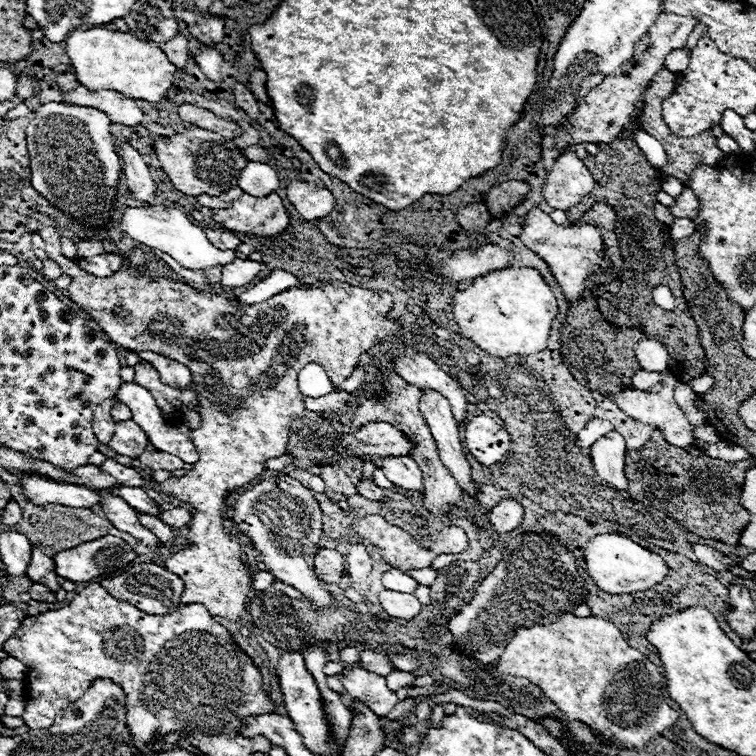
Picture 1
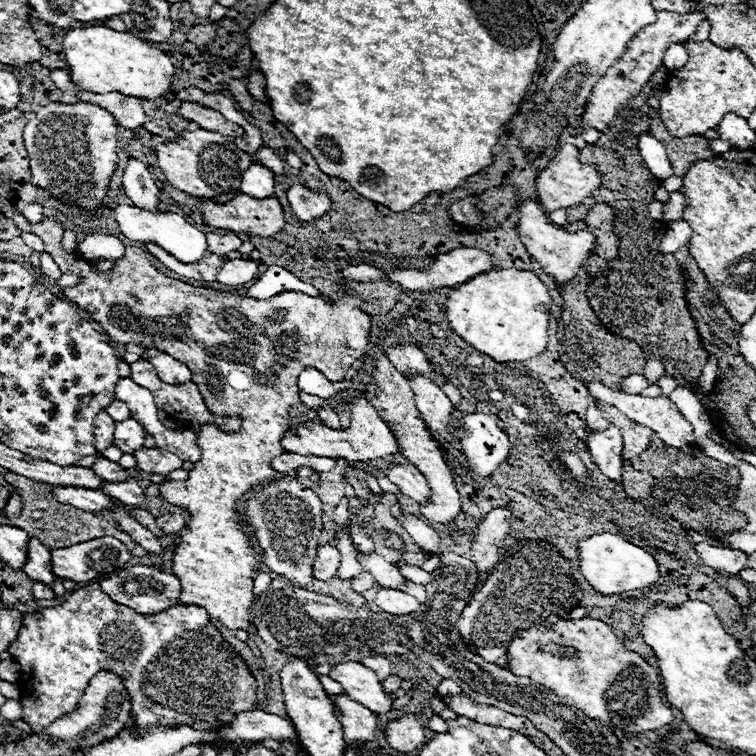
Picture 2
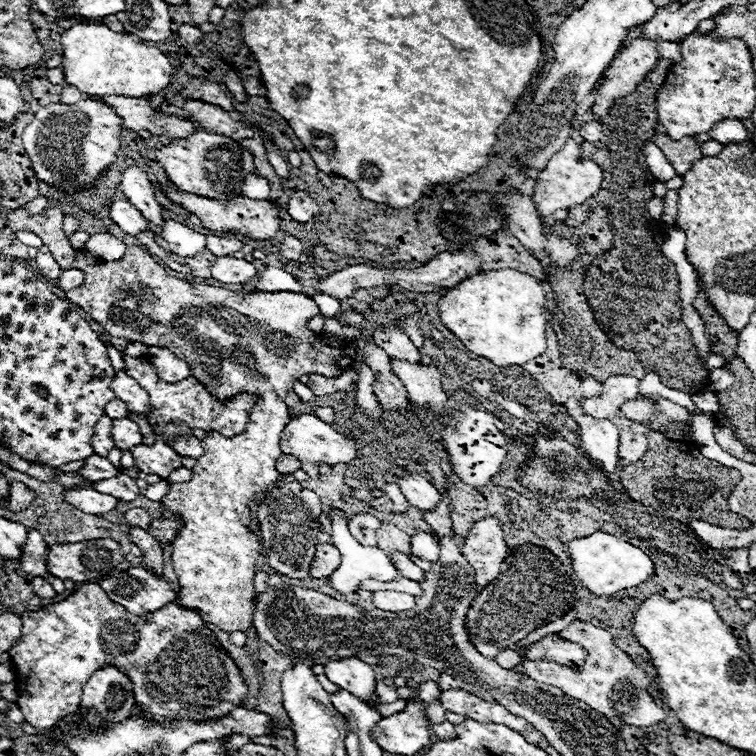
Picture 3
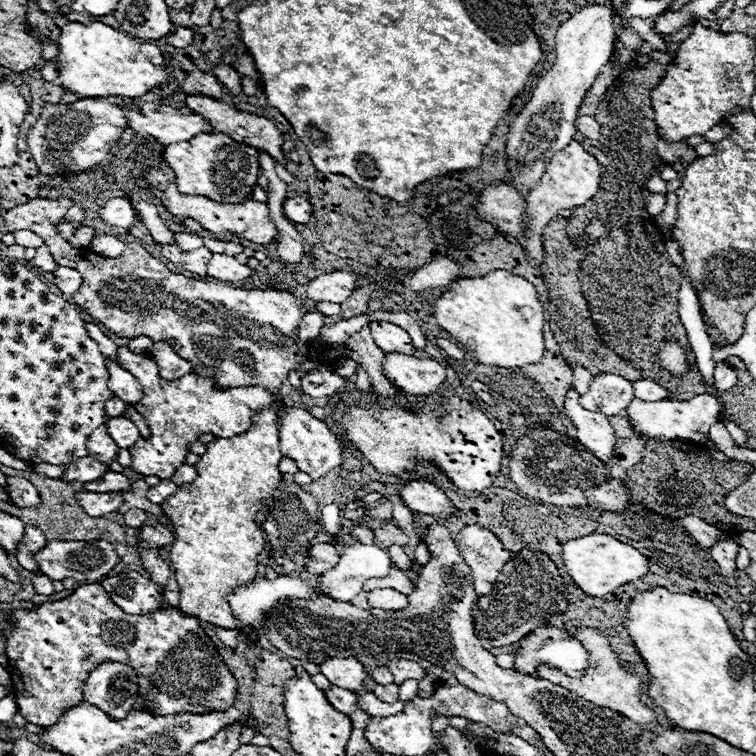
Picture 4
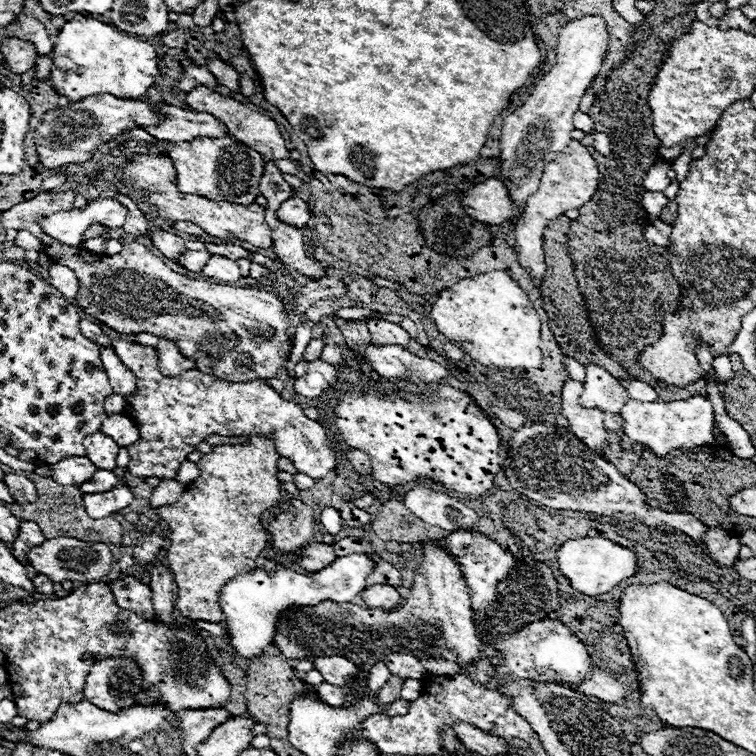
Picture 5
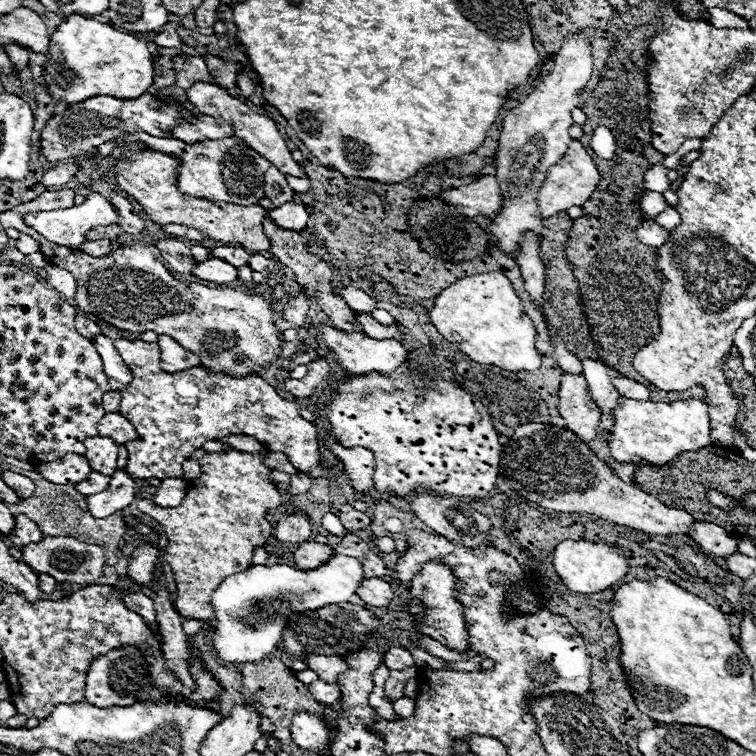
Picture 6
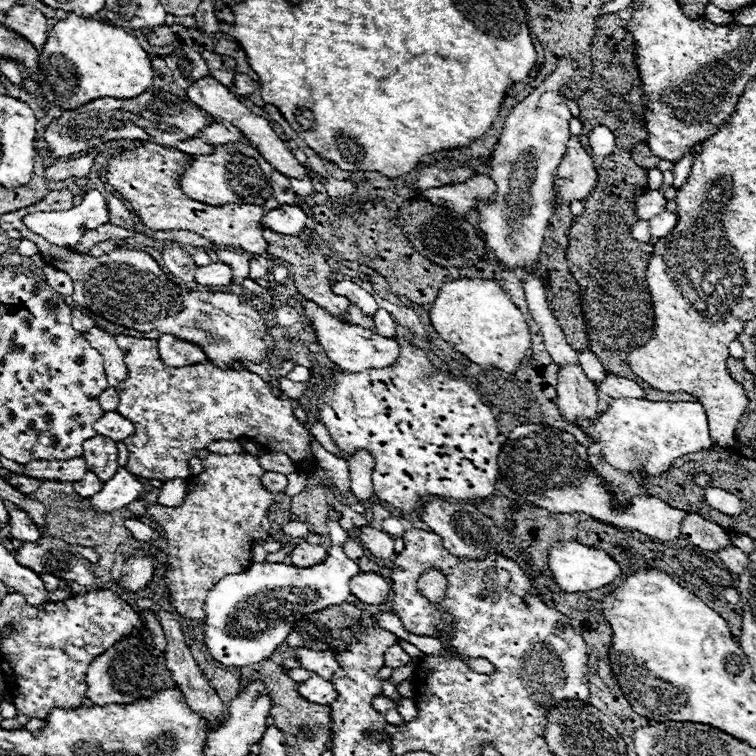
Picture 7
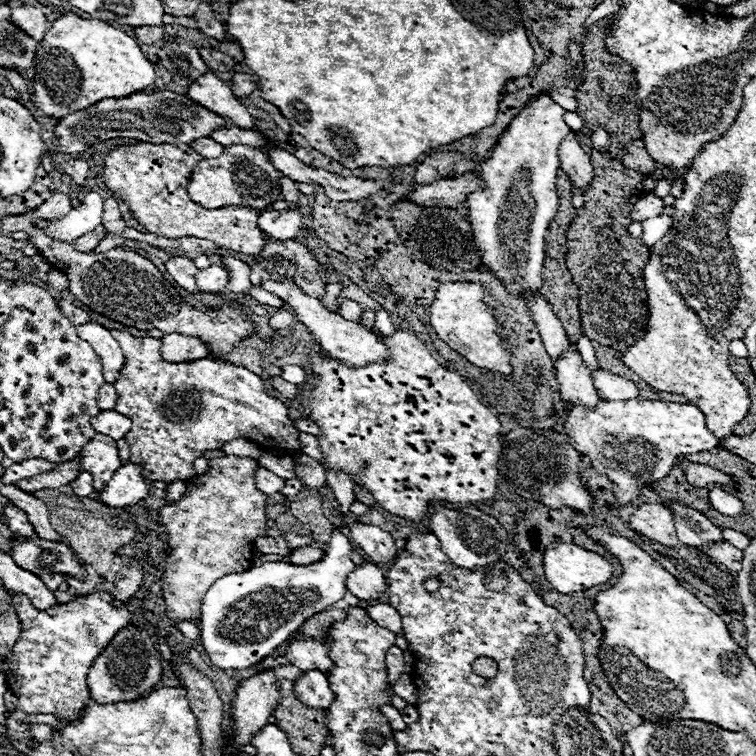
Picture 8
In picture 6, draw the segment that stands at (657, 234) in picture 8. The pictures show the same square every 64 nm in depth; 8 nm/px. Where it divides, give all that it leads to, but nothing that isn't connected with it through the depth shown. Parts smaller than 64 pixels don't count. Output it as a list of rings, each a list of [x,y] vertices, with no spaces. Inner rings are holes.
[[[666,208],[662,214],[658,214],[656,218],[654,218],[654,222],[658,224],[658,226],[662,226],[664,230],[672,230],[676,224],[678,224],[678,212],[674,210],[674,208]]]

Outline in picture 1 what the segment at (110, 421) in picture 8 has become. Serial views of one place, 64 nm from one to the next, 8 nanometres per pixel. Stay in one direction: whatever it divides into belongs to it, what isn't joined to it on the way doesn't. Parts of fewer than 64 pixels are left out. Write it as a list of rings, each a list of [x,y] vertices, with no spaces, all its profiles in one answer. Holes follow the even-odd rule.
[[[126,420],[126,422],[116,422],[116,430],[108,446],[118,454],[136,458],[146,450],[146,442],[148,442],[146,432],[134,420]]]

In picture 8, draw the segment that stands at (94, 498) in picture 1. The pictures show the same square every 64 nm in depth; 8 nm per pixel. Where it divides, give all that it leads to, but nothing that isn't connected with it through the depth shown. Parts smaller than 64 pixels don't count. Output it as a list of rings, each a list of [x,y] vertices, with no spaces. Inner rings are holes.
[[[126,462],[118,468],[114,478],[108,482],[106,490],[100,494],[100,500],[106,506],[130,506],[148,496],[148,482],[142,478],[142,468]]]

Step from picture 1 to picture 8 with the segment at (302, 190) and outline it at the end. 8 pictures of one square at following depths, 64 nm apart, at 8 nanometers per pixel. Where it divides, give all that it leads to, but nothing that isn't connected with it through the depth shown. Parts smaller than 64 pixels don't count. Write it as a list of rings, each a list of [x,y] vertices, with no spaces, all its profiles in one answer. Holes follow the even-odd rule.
[[[268,210],[260,214],[258,226],[264,236],[274,240],[290,240],[296,238],[300,230],[300,214],[296,210]]]

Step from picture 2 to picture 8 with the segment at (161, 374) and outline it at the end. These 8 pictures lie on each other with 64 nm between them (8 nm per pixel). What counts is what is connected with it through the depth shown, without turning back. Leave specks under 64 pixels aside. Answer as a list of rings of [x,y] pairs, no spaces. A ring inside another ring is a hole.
[[[172,333],[165,334],[161,340],[161,355],[167,362],[186,362],[209,355],[207,345],[196,337]]]

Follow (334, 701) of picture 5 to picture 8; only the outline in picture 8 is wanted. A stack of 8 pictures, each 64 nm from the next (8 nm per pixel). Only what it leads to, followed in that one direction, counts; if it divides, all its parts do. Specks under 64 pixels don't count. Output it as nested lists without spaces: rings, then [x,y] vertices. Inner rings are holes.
[[[306,670],[294,682],[294,694],[306,702],[306,706],[318,706],[318,710],[326,710],[334,700],[330,684],[320,670]]]

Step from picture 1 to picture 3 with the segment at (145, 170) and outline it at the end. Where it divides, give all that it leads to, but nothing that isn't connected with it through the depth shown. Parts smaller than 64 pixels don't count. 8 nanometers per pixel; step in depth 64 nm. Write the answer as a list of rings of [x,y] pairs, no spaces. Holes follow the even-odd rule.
[[[136,166],[128,168],[122,176],[120,182],[120,190],[126,194],[126,198],[142,212],[142,216],[154,226],[154,232],[162,228],[162,214],[160,214],[160,206],[154,198],[154,186],[148,180],[148,174]]]

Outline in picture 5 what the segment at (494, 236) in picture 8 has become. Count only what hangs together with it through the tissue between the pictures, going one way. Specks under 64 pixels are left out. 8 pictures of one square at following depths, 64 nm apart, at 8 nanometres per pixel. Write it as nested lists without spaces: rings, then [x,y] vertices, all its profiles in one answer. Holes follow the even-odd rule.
[[[586,16],[570,22],[560,32],[556,64],[552,66],[552,70],[536,84],[530,98],[518,110],[504,118],[500,136],[500,174],[504,178],[502,184],[506,186],[510,200],[514,202],[510,232],[514,232],[516,222],[524,216],[528,198],[538,190],[544,168],[570,144],[570,130],[574,128],[572,116],[578,110],[580,98],[584,96],[586,88],[590,88],[594,76],[598,74],[606,48],[608,30],[602,18]]]

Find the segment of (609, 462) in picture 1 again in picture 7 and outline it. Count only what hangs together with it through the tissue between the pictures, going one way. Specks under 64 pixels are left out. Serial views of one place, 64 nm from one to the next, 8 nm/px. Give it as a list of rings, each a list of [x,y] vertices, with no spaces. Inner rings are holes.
[[[578,364],[560,366],[558,372],[558,410],[560,414],[576,424],[578,418],[596,418],[598,416],[598,394],[590,378],[584,376]]]

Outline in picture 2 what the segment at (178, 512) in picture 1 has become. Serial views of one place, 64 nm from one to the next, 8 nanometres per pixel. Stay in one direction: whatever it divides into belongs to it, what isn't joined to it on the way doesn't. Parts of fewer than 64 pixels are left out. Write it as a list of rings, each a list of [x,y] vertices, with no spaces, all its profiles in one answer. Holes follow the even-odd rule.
[[[164,514],[164,516],[158,516],[158,518],[156,518],[158,528],[160,528],[166,536],[180,532],[180,530],[186,526],[186,522],[188,522],[188,514]]]

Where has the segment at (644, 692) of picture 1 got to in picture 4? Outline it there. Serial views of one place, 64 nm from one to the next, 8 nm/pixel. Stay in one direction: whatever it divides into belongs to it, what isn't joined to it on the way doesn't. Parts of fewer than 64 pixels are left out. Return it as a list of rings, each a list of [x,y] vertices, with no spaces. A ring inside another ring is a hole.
[[[580,628],[580,630],[570,630],[570,634],[574,638],[578,638],[584,648],[588,650],[590,654],[590,666],[586,670],[586,674],[576,680],[576,678],[570,678],[570,676],[564,676],[562,672],[558,672],[556,668],[546,668],[546,666],[540,666],[536,670],[536,678],[542,678],[542,680],[550,680],[552,684],[558,684],[558,686],[564,686],[566,690],[590,700],[592,704],[598,704],[602,708],[610,708],[614,712],[620,712],[624,716],[628,716],[632,722],[636,724],[648,724],[652,720],[656,720],[654,712],[648,710],[646,702],[642,702],[642,682],[636,674],[628,672],[626,666],[622,666],[618,660],[616,660],[616,654],[610,650],[608,646],[608,640],[604,634],[600,634],[598,630],[592,630],[592,628]]]

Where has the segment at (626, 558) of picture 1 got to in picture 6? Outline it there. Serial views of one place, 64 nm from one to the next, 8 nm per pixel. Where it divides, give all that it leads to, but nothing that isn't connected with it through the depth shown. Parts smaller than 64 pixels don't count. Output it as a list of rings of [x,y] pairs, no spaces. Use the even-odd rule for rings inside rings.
[[[564,540],[554,548],[554,560],[552,566],[556,574],[562,578],[564,586],[570,592],[580,592],[580,594],[594,594],[600,590],[606,590],[614,586],[622,576],[628,572],[626,558],[614,552],[614,548],[608,548],[606,544],[596,544],[596,542],[586,542],[586,540]]]

